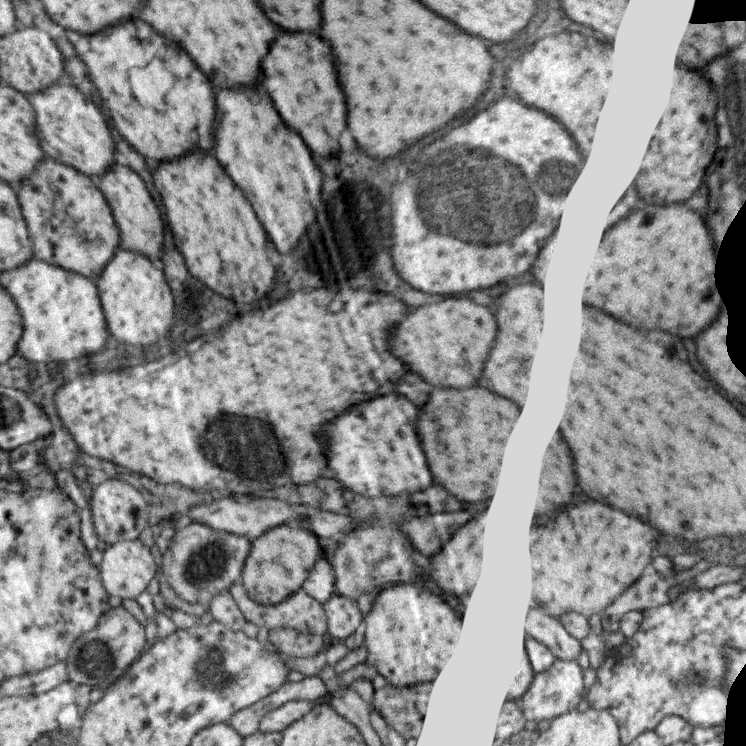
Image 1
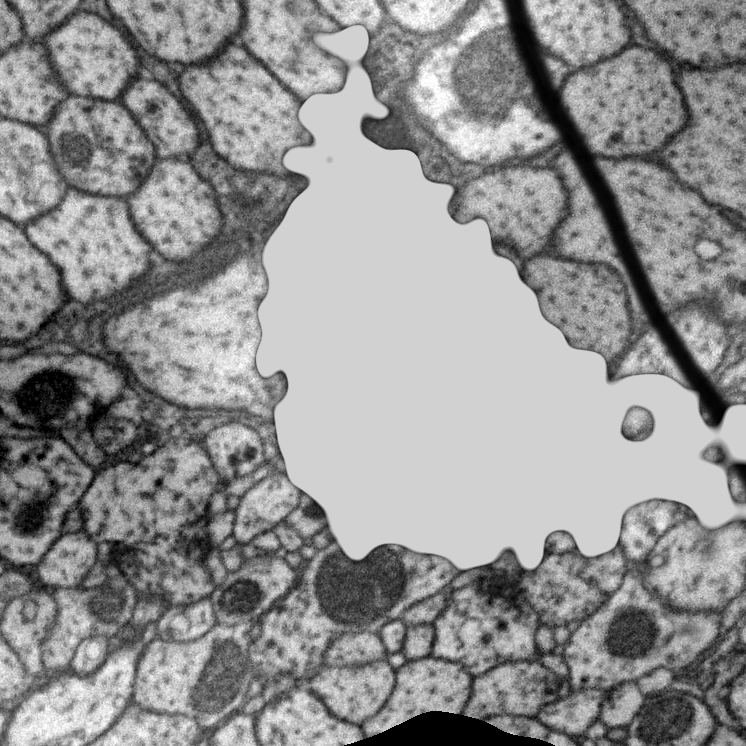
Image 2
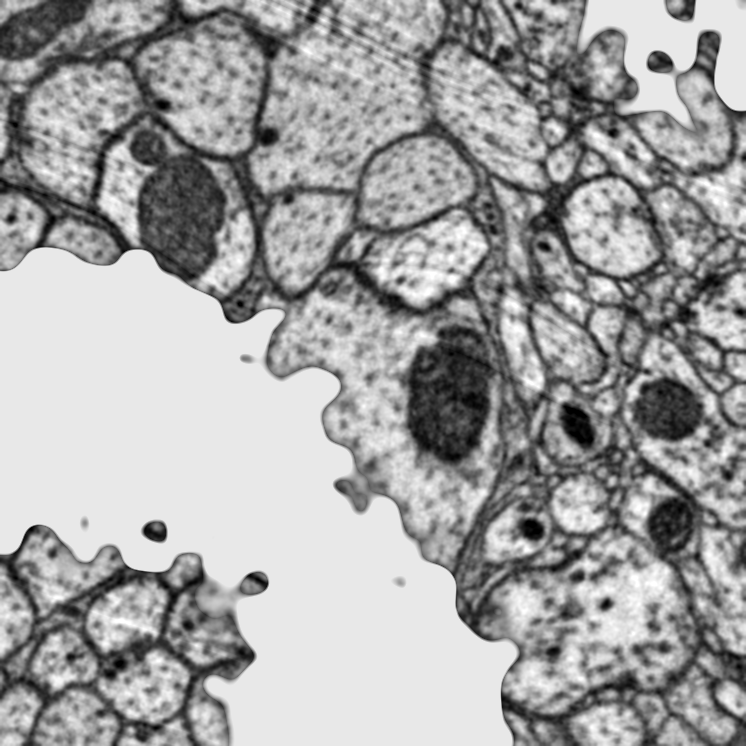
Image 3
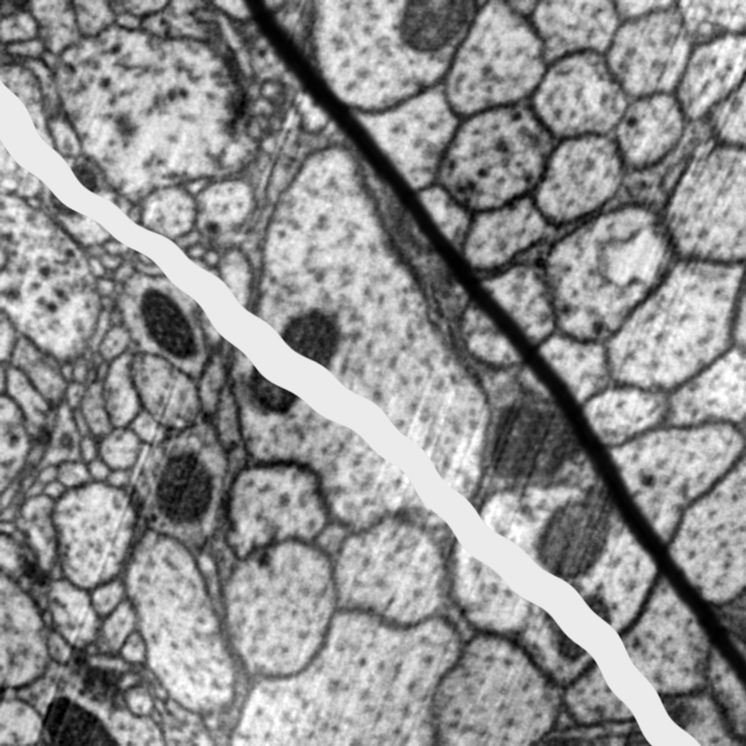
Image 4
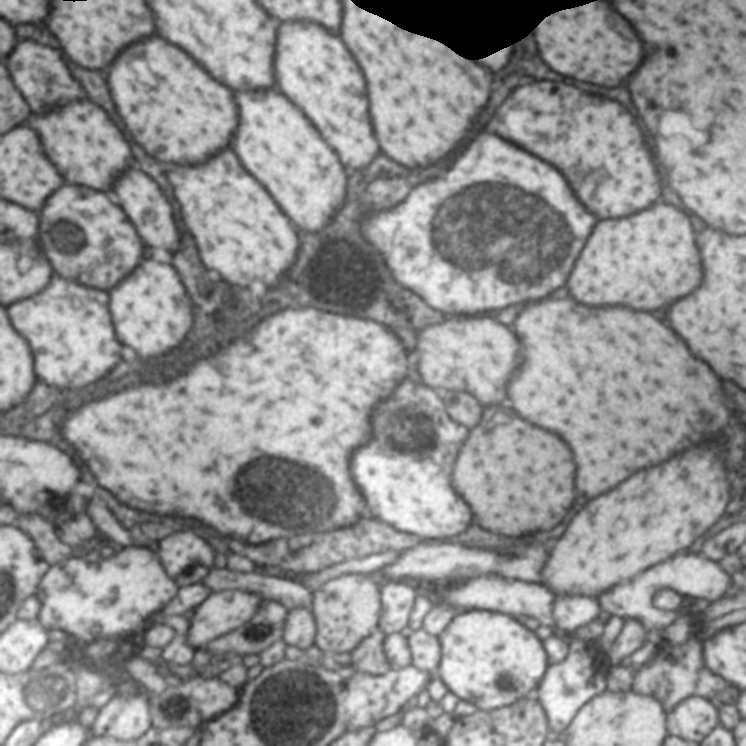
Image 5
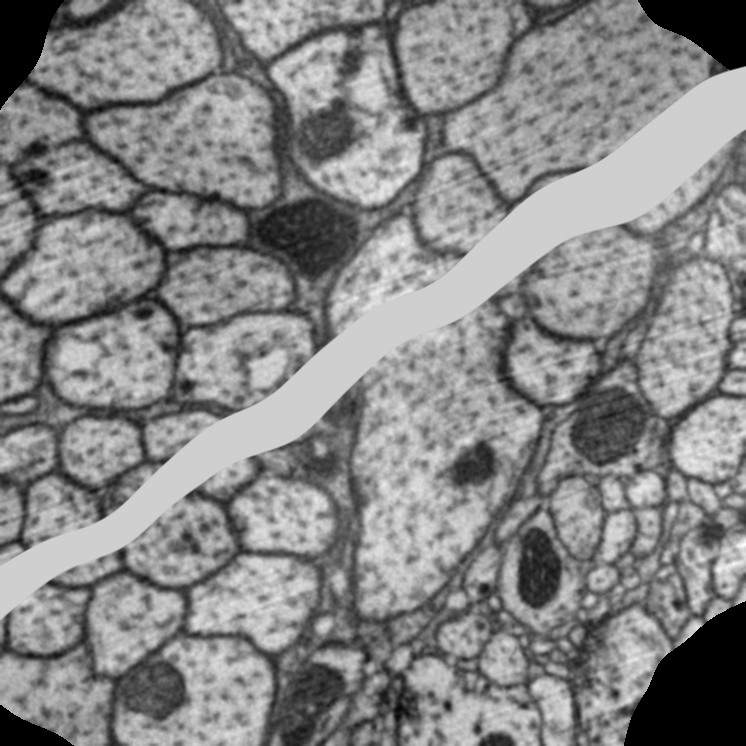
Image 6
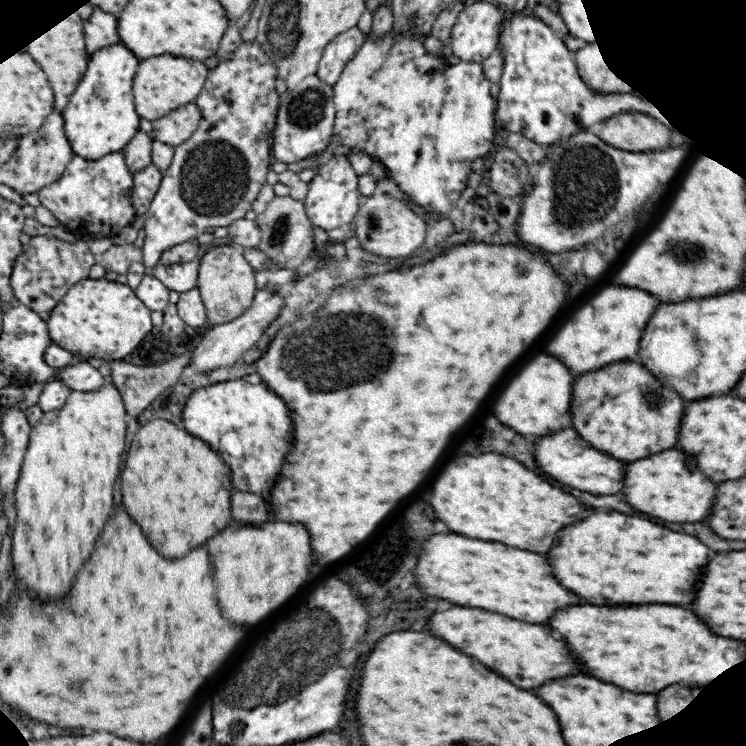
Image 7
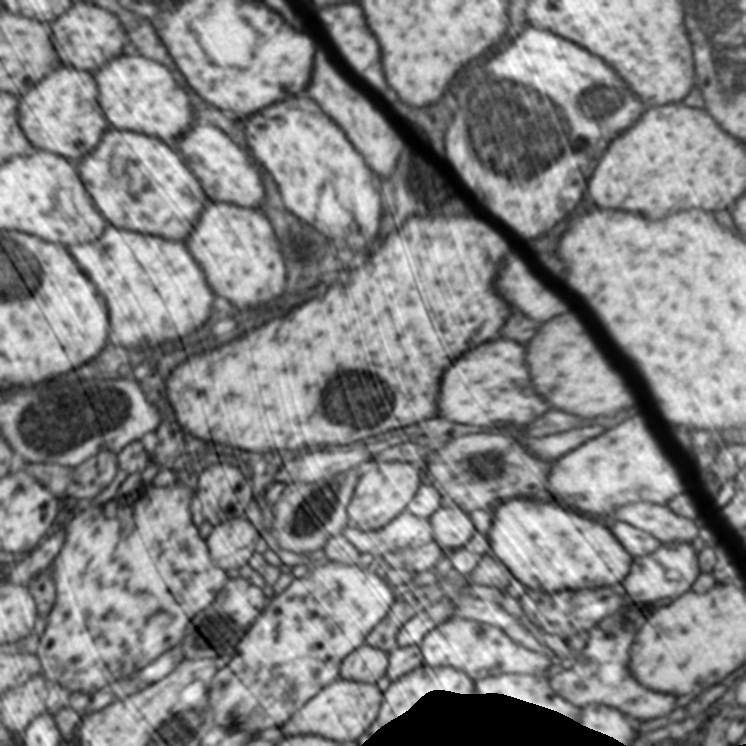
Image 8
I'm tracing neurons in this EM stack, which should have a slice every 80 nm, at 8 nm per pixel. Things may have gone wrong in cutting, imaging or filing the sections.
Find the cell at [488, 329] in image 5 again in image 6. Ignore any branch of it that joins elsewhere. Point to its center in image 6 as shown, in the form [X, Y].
[456, 209]

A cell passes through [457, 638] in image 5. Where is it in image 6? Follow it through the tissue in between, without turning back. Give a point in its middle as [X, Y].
[711, 440]

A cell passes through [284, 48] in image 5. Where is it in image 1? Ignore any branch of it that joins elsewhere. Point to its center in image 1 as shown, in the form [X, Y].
[298, 69]

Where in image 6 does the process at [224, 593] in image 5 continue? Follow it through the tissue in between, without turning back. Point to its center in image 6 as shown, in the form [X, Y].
[503, 659]

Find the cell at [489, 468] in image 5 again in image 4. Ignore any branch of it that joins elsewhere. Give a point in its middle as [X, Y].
[277, 603]

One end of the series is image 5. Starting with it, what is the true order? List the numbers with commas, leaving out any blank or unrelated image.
5, 2, 7, 3, 1, 8, 4, 6

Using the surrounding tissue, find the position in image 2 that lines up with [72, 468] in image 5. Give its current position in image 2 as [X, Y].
[105, 373]

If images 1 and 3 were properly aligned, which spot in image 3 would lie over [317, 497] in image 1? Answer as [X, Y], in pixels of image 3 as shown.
[494, 289]

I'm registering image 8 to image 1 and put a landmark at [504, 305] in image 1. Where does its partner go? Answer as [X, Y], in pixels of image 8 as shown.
[553, 244]

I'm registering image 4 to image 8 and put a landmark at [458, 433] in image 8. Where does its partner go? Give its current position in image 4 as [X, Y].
[224, 469]

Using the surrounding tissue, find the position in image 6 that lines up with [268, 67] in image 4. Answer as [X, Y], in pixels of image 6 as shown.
[359, 729]

